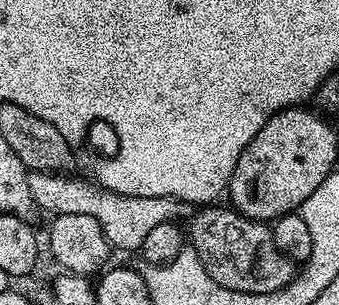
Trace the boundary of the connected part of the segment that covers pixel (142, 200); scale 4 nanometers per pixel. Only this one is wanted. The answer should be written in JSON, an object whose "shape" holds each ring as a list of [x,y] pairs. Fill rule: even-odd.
{"shape":[[[33,173],[30,176],[29,189],[32,190],[35,205],[55,215],[85,214],[88,217],[95,217],[115,249],[137,251],[141,249],[145,235],[153,227],[174,221],[187,221],[196,211],[195,205],[187,200],[176,199],[174,196],[120,195],[108,191],[93,181],[84,182],[72,177],[70,174]]]}

